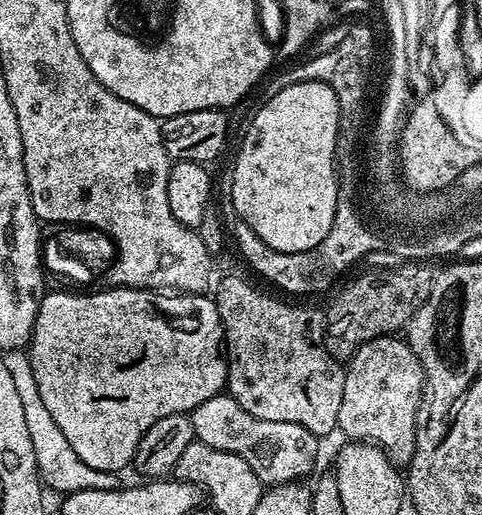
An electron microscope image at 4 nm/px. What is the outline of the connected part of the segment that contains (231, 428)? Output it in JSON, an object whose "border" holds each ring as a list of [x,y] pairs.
{"border":[[[223,392],[204,400],[204,404],[191,410],[189,416],[197,441],[240,456],[240,460],[244,460],[244,464],[248,464],[267,487],[305,479],[305,474],[314,466],[319,442],[315,434],[300,428],[300,424],[260,420],[252,416],[252,412],[244,412],[229,393]]]}

